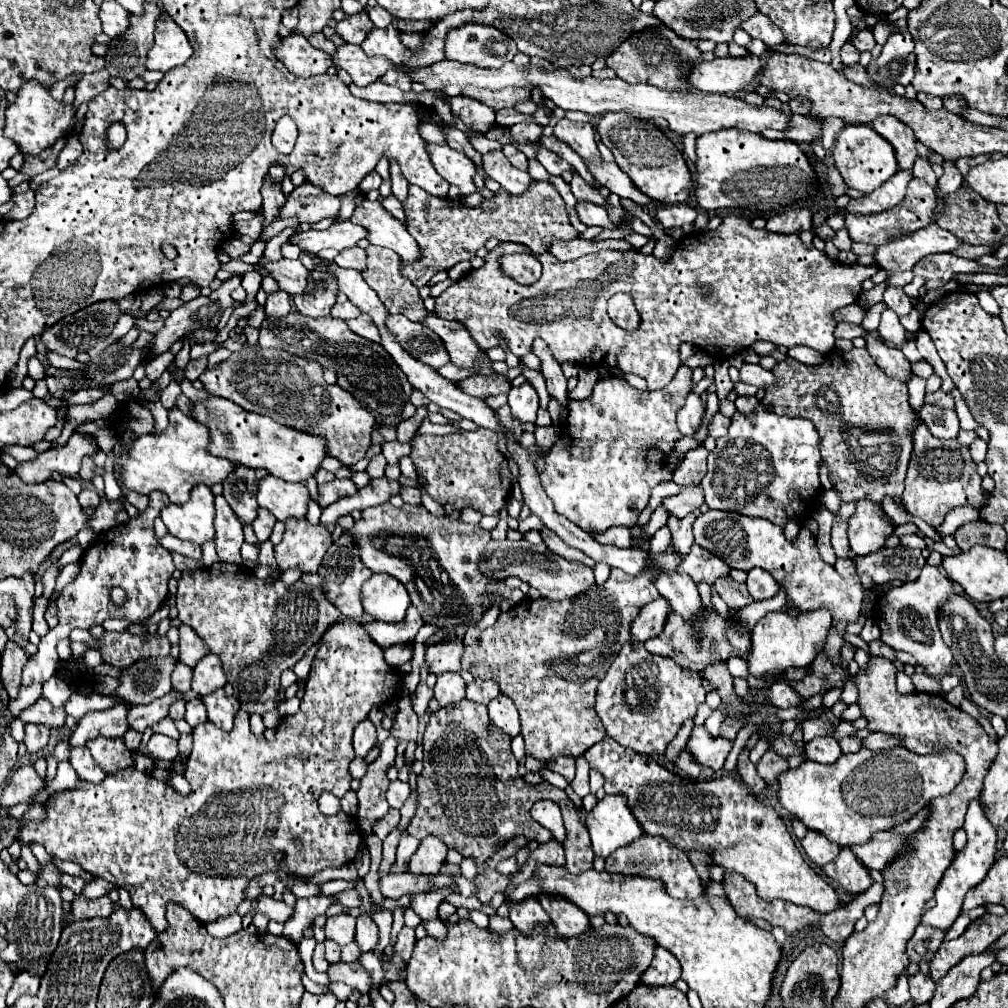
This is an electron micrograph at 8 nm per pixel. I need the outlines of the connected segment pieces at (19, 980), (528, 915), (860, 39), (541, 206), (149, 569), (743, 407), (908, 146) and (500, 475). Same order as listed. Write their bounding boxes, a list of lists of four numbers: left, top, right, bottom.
[[6,972,40,1006],[510,896,550,932],[850,28,876,52],[400,180,578,288],[10,492,175,718],[734,396,758,414],[872,116,916,170],[412,428,512,514]]

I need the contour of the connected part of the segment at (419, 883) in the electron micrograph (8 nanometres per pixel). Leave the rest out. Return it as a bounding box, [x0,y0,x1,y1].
[380,872,458,898]

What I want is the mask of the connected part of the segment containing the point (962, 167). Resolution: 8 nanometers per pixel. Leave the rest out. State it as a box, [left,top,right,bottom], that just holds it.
[955,155,990,176]

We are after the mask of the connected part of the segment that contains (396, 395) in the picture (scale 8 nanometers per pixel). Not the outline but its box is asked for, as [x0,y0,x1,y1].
[260,312,412,416]

